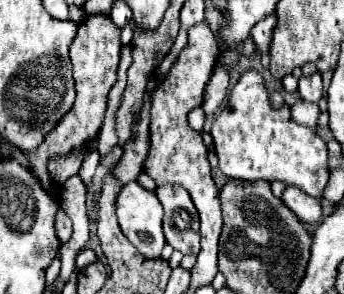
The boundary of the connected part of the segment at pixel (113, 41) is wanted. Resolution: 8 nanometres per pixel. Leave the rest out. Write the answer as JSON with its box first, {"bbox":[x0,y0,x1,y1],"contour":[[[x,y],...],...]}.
{"bbox":[25,16,121,198],"contour":[[[85,16],[85,20],[79,22],[77,34],[69,46],[69,58],[73,64],[73,80],[75,80],[75,102],[71,110],[67,112],[67,118],[63,116],[59,124],[45,136],[43,144],[35,150],[25,152],[31,164],[31,172],[37,176],[39,184],[45,192],[49,192],[55,198],[59,198],[61,189],[53,189],[54,183],[47,170],[47,162],[53,156],[63,156],[73,150],[85,148],[99,132],[103,124],[103,114],[107,108],[107,94],[117,82],[117,64],[119,64],[119,48],[121,48],[121,30],[113,24],[109,16]]]}

